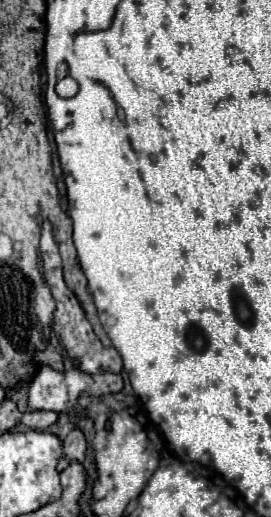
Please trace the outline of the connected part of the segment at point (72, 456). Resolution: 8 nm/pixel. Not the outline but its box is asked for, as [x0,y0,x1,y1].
[58,430,86,472]

